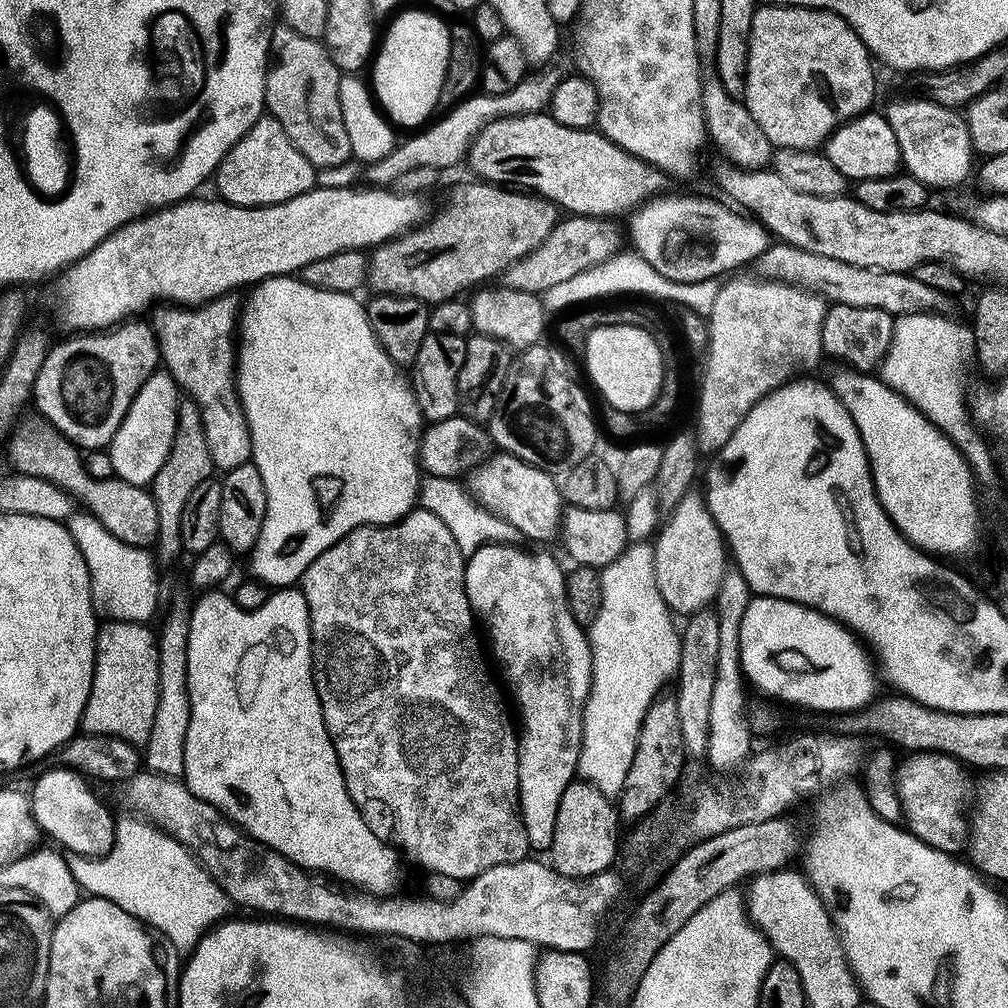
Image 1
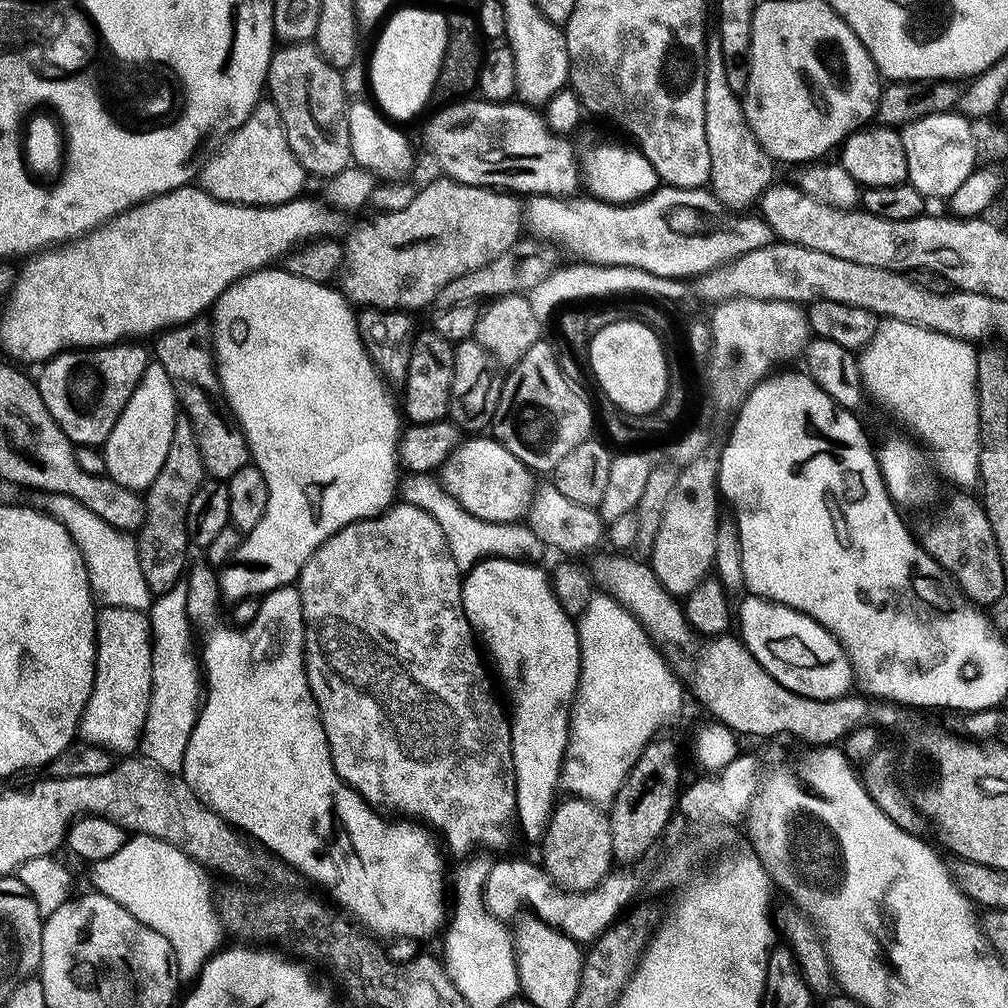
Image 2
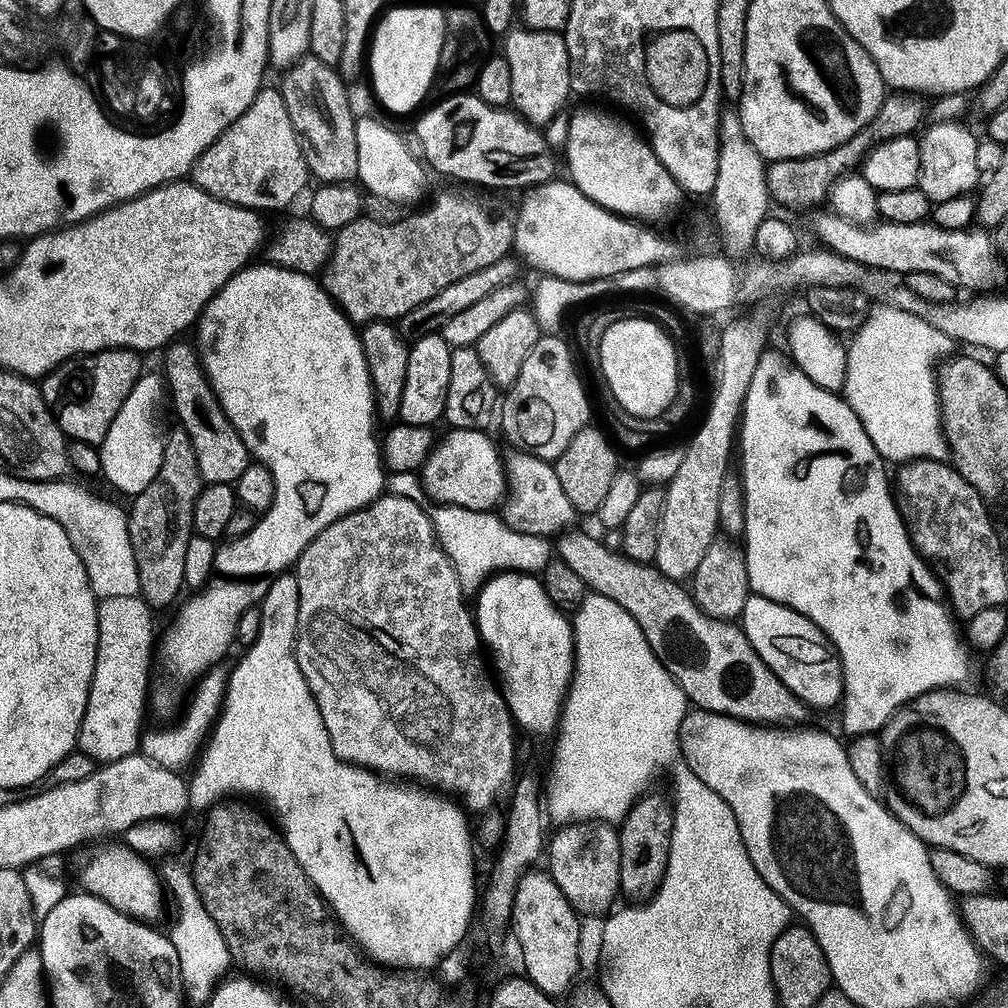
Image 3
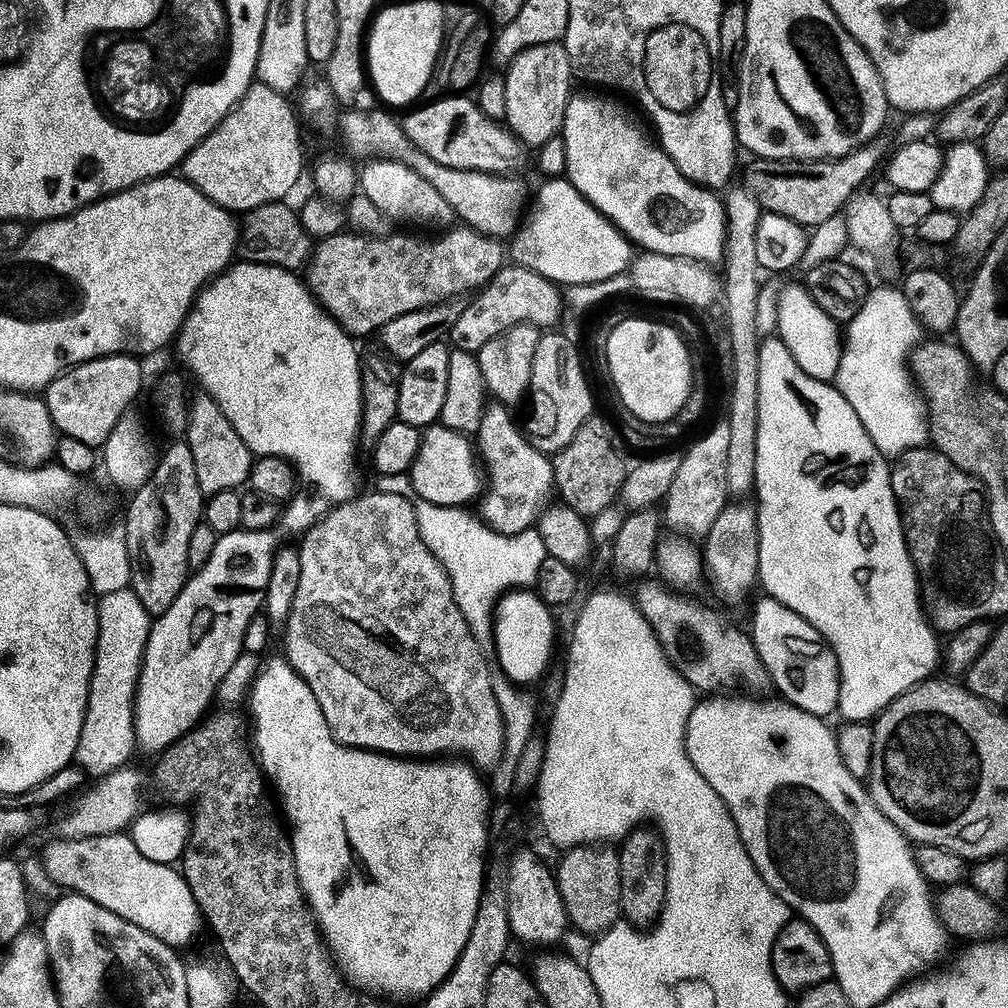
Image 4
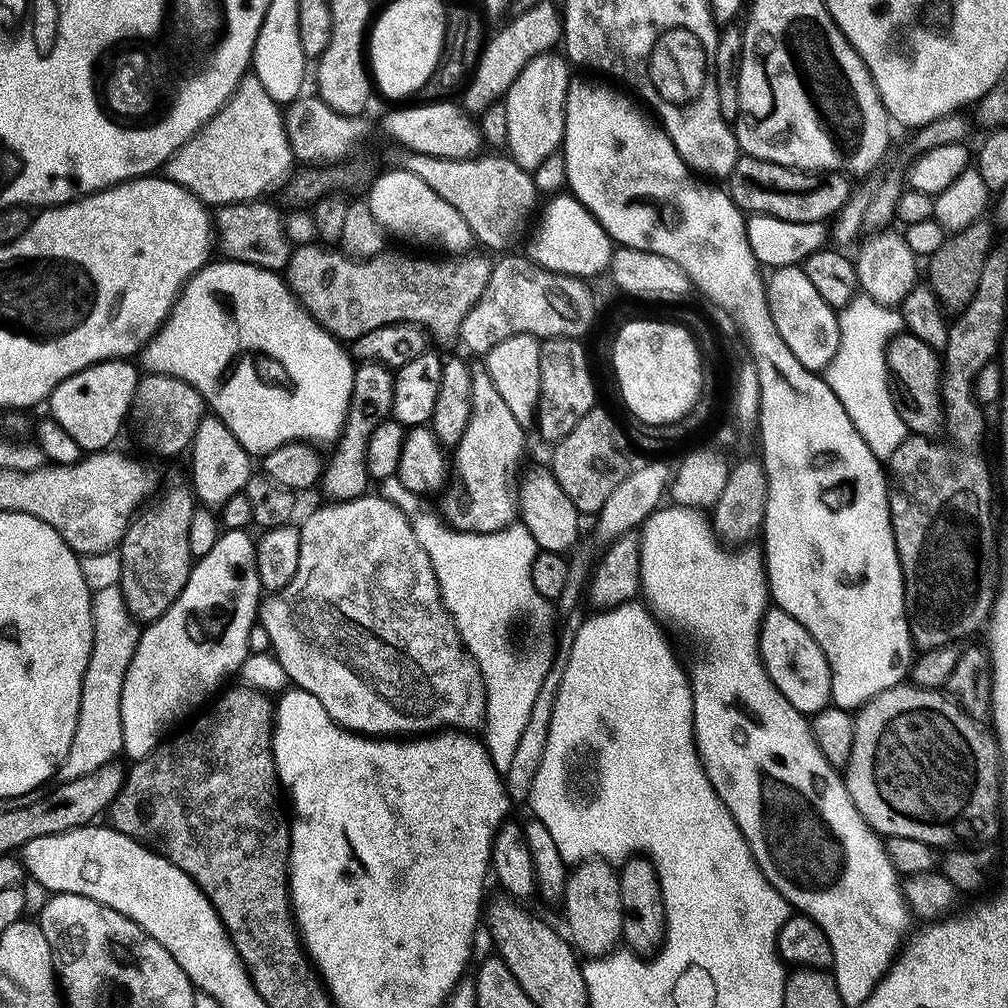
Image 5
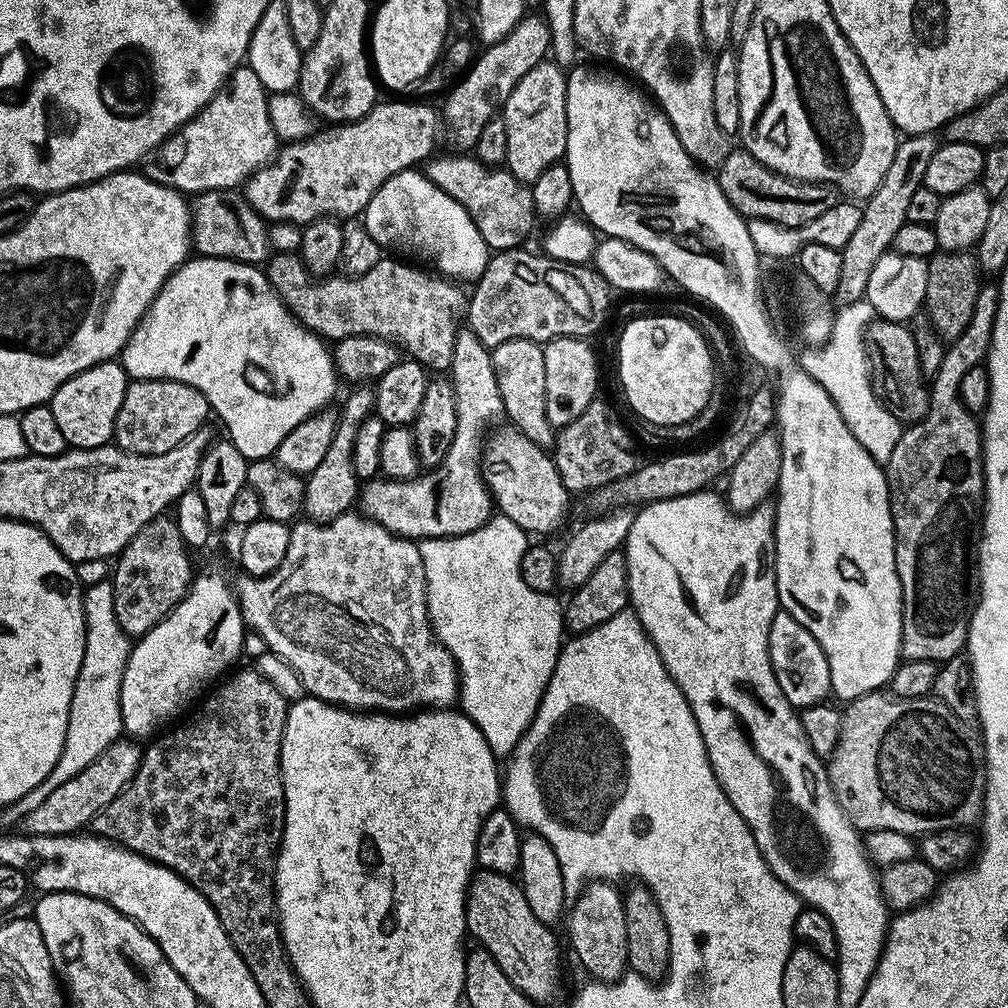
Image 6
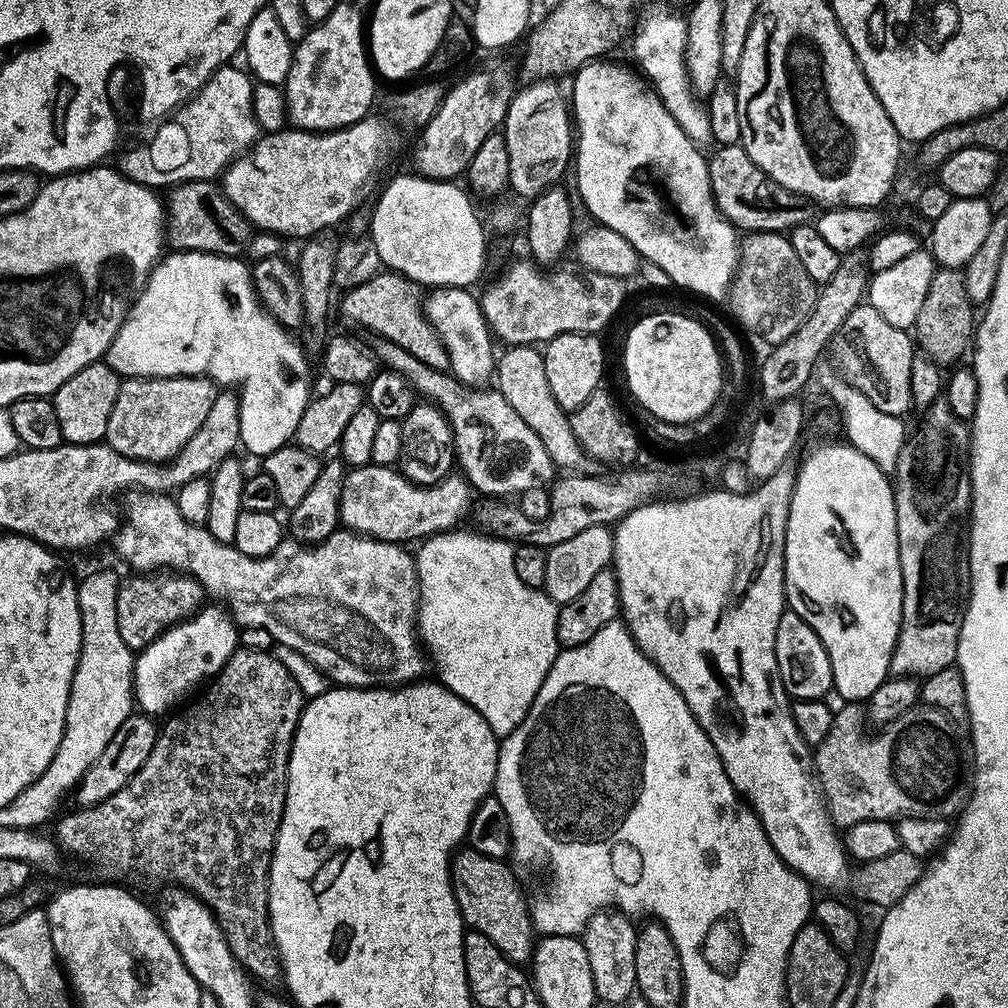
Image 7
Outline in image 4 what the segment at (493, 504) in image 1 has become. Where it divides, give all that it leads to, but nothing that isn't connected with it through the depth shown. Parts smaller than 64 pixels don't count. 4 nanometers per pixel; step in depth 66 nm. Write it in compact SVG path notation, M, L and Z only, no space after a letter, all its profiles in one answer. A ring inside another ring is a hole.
M440 422L423 429L419 450L408 471L408 477L413 495L436 505L469 505L468 502L472 499L475 501L484 488L484 474L471 439L465 433Z

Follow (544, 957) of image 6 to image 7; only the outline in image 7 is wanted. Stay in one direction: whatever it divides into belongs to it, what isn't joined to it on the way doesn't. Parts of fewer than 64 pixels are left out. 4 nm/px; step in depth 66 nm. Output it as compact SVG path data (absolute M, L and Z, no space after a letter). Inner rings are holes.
M469 846L461 847L450 860L452 893L456 895L456 904L465 925L471 931L486 934L486 938L490 938L490 942L502 950L507 960L517 966L524 966L533 955L532 914L529 901L524 901L524 892L515 874L506 864L503 859L488 857Z

